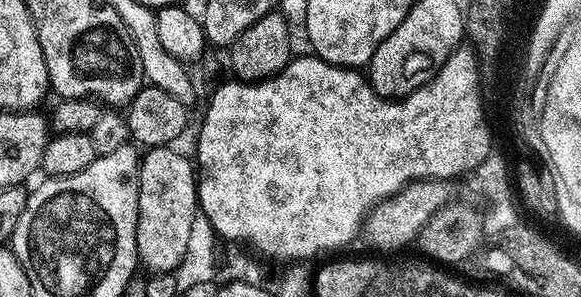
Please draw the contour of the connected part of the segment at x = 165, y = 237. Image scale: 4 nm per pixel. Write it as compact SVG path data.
M174 146L153 147L142 152L139 160L139 216L137 217L137 253L139 262L151 273L173 273L182 258L192 250L191 234L199 205L197 167Z

